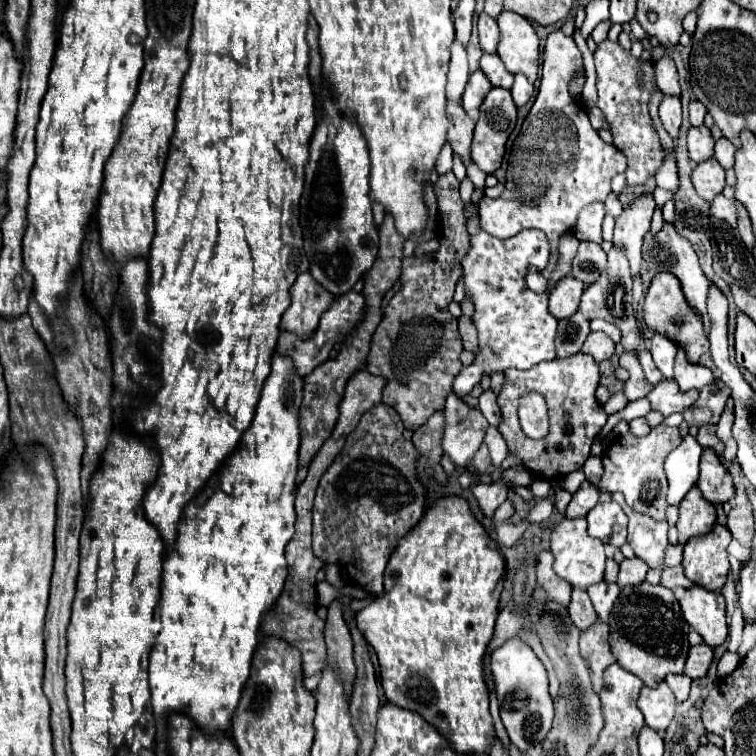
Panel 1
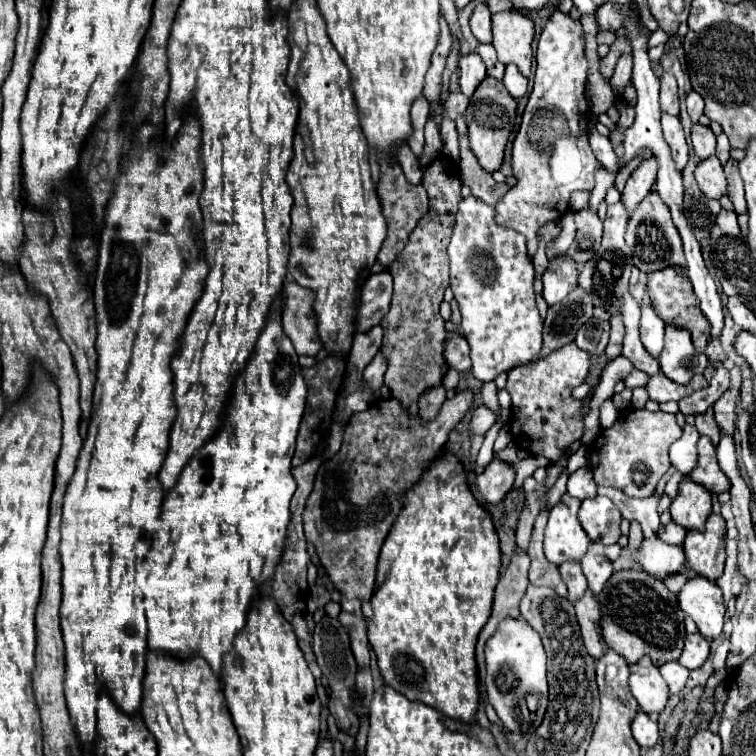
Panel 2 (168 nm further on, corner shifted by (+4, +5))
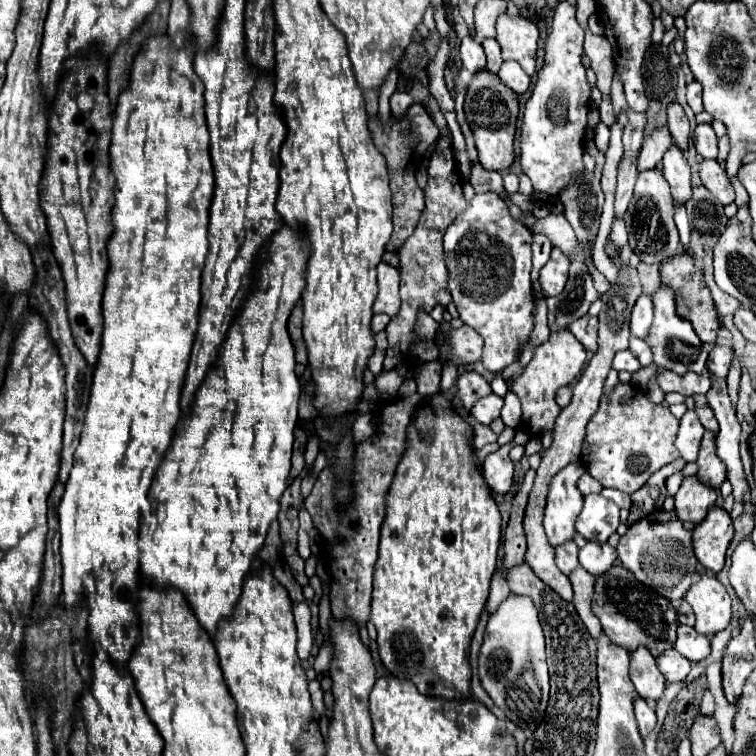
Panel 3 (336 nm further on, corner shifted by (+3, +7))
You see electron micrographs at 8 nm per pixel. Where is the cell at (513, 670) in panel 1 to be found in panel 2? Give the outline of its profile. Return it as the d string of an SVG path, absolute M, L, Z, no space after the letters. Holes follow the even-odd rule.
M504 618L498 630L486 640L486 694L500 722L516 734L534 734L548 704L546 652L540 634L524 618Z

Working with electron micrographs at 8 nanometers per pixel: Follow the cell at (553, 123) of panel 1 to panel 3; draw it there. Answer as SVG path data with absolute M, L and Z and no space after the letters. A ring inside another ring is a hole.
M559 2L553 16L551 34L545 46L545 64L537 74L531 98L525 106L523 128L521 128L521 168L533 182L537 194L549 198L559 196L563 188L577 180L585 172L583 152L585 152L585 132L587 132L587 112L591 88L585 78L585 68L581 64L583 54L583 30L575 20L575 8L569 2Z

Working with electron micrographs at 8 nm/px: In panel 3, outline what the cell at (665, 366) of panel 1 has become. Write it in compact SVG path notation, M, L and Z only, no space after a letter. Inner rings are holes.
M639 296L631 314L631 334L645 340L653 322L653 300L649 296Z

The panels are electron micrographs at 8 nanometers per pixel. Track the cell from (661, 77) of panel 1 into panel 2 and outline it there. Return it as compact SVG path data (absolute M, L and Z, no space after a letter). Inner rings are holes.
M666 72L660 82L662 82L662 88L660 88L660 110L678 118L680 116L680 108L678 108L676 78Z

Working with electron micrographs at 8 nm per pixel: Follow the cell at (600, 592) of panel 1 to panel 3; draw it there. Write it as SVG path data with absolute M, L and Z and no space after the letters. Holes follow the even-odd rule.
M587 542L579 550L579 564L591 574L591 576L601 576L605 574L617 560L617 550L611 548L609 544L593 544Z

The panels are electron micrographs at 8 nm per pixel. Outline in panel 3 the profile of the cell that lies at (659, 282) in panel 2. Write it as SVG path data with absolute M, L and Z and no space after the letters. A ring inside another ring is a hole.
M681 254L681 256L673 256L669 260L665 260L661 264L661 284L669 286L675 292L675 302L677 302L677 314L685 320L691 320L695 334L699 336L701 342L705 344L713 344L717 338L717 330L719 330L719 318L717 318L717 310L711 298L709 288L705 286L705 282L701 280L701 270L695 268L693 258L689 254Z

